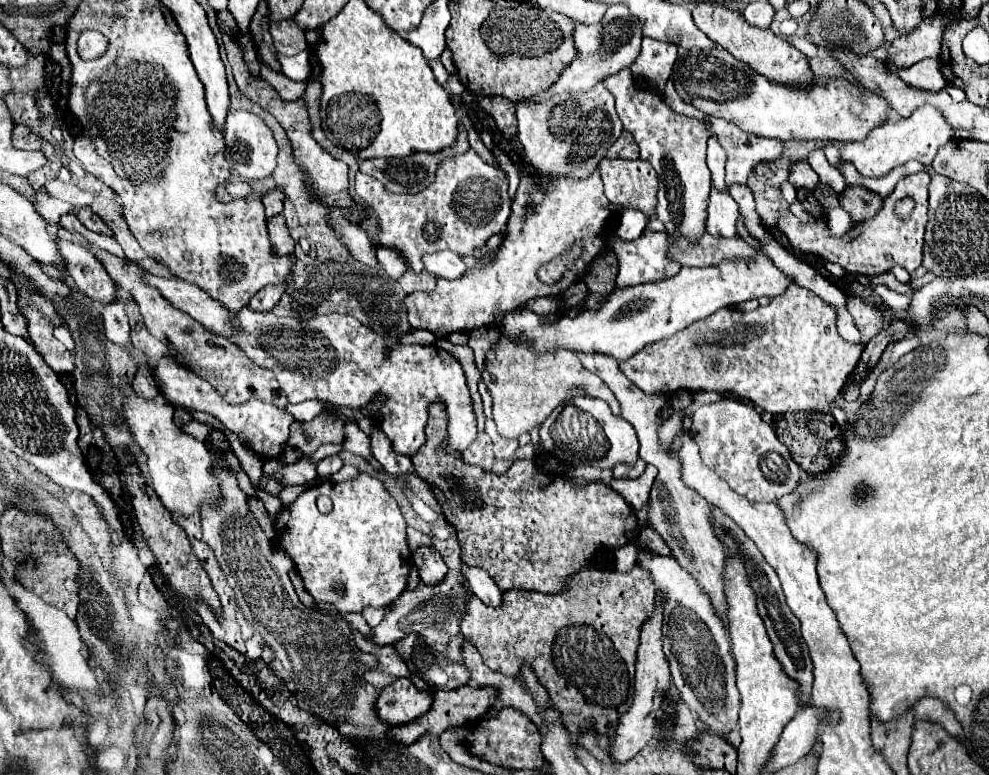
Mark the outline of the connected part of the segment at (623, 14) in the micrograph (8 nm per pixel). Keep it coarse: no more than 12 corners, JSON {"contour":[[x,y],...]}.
{"contour":[[625,5],[595,25],[575,25],[577,55],[529,103],[585,93],[627,69],[641,27]]}

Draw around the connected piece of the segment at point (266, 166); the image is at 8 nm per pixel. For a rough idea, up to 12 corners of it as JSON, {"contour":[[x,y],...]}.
{"contour":[[229,111],[225,157],[245,179],[269,177],[277,141],[261,117]]}

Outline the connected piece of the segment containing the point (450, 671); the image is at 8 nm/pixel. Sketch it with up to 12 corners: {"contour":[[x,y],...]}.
{"contour":[[443,661],[447,689],[457,689],[469,679],[467,669]]}

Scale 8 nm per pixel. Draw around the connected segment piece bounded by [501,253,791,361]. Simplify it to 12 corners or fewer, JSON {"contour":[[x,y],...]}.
{"contour":[[763,253],[617,289],[601,309],[501,331],[535,355],[627,361],[721,307],[783,293]]}

